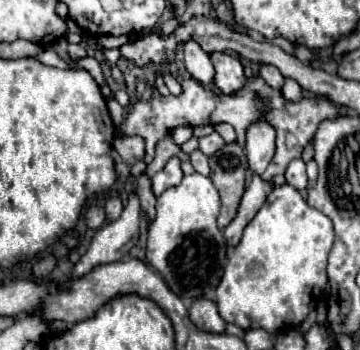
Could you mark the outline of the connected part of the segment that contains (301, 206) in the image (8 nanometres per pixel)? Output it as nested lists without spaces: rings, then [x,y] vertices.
[[[288,184],[274,186],[266,204],[244,228],[244,236],[224,268],[224,276],[216,288],[216,304],[220,316],[226,322],[240,326],[242,330],[264,328],[268,332],[278,332],[284,326],[298,326],[316,306],[316,298],[328,282],[326,262],[332,242],[334,228],[328,216],[324,216],[316,208],[310,208],[296,188]]]

